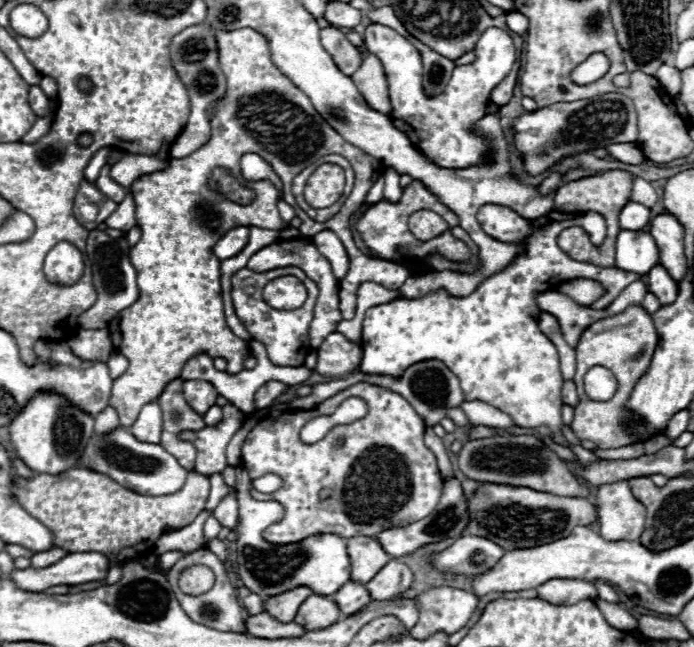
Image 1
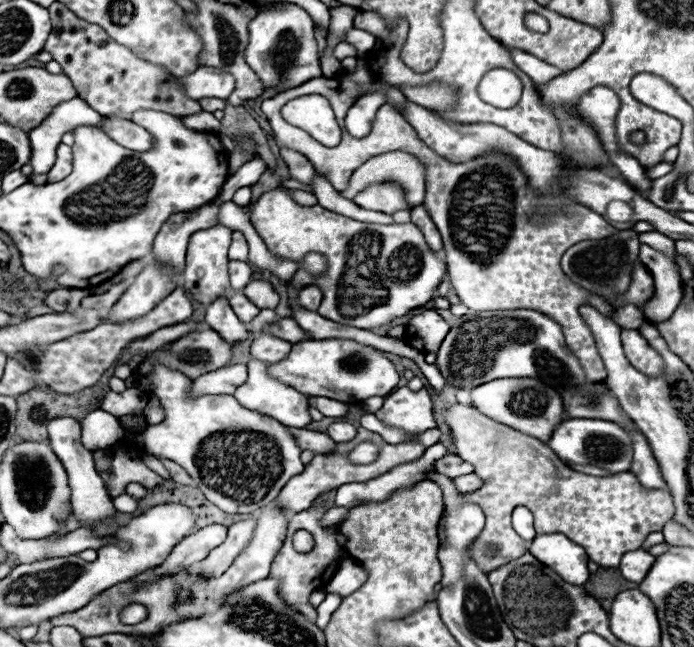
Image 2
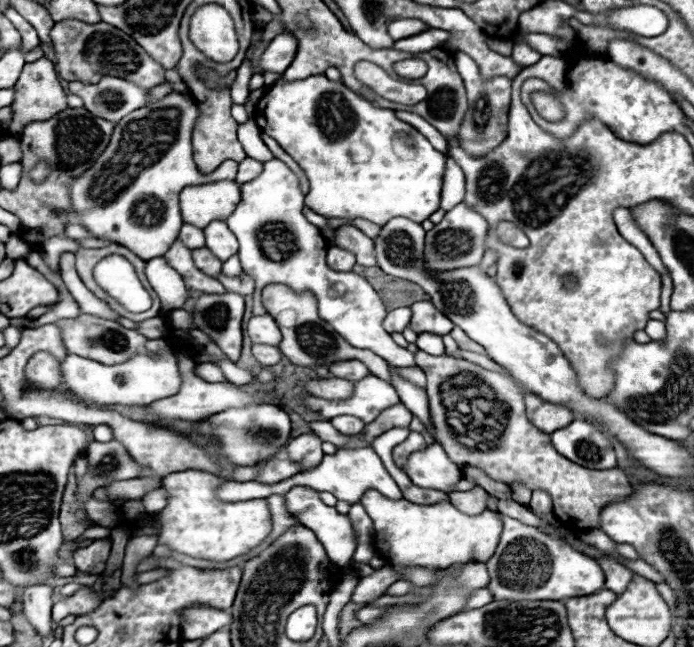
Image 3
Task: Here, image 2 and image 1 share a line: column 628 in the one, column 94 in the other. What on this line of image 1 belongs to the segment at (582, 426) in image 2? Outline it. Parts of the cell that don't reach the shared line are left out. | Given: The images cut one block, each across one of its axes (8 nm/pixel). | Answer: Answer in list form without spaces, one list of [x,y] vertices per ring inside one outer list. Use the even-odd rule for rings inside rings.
[[[116,428],[112,434],[98,438],[92,436],[90,442],[86,444],[86,450],[80,458],[82,466],[98,470],[102,474],[108,474],[122,486],[146,494],[146,496],[164,496],[164,494],[174,494],[178,492],[188,476],[188,470],[178,464],[178,460],[168,454],[160,444],[148,444],[148,442],[138,442],[126,428]]]

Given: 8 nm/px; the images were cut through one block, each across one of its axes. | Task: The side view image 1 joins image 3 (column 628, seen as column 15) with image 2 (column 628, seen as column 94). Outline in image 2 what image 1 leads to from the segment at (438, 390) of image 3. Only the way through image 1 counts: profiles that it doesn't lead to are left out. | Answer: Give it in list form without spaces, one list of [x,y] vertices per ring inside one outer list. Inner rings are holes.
[[[462,404],[446,410],[446,422],[452,430],[456,454],[474,464],[474,472],[484,480],[480,490],[464,494],[472,502],[478,502],[486,514],[486,526],[472,544],[474,560],[484,572],[516,558],[516,532],[510,522],[516,506],[526,506],[534,512],[538,534],[566,534],[602,568],[618,568],[622,554],[640,548],[650,532],[660,532],[674,516],[670,492],[646,490],[632,472],[608,478],[574,472],[544,442],[510,430]],[[490,546],[498,550],[490,554]]]

